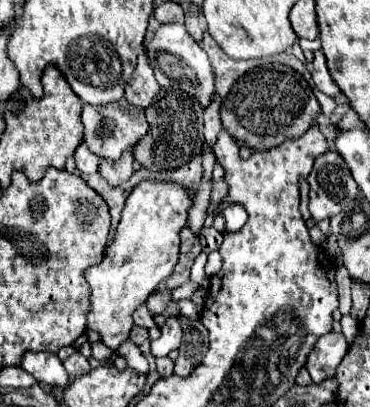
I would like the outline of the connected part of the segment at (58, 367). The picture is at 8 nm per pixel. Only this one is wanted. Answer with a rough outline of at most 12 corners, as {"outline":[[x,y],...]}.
{"outline":[[25,353],[21,367],[39,383],[67,387],[55,353]]}

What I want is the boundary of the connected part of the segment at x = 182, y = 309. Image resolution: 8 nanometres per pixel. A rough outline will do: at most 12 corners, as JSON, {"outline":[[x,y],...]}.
{"outline":[[191,299],[177,301],[179,313],[197,319],[199,307]]}

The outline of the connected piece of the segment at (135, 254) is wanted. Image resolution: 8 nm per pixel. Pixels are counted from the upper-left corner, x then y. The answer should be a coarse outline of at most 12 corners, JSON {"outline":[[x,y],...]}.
{"outline":[[141,181],[103,261],[87,327],[117,349],[179,259],[191,195]]}

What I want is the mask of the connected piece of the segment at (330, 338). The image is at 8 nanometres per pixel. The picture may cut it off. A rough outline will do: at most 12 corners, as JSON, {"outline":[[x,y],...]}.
{"outline":[[343,333],[315,343],[305,369],[313,383],[333,377],[347,353]]}

